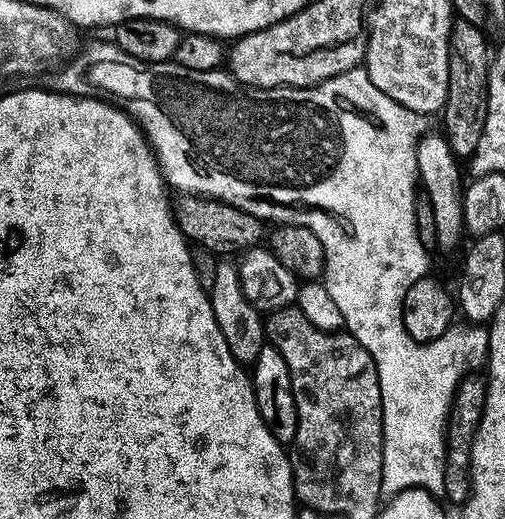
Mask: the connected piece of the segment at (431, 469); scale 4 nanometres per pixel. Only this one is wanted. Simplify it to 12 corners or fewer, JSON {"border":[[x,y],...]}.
{"border":[[93,45],[49,88],[139,125],[168,185],[320,239],[377,366],[383,481],[442,493],[486,327],[419,343],[428,117]]}

